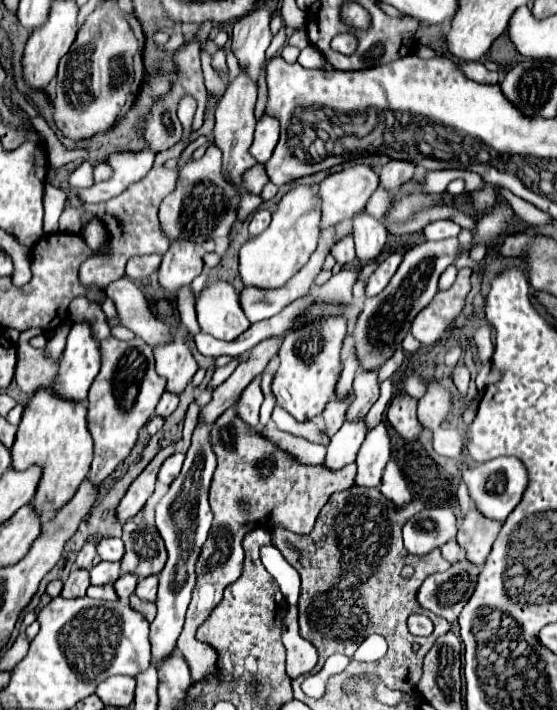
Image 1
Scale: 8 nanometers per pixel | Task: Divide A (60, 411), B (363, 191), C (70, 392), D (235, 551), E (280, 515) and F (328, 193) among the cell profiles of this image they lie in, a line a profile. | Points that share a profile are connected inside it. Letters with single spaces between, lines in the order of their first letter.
A
B F
C
D E

